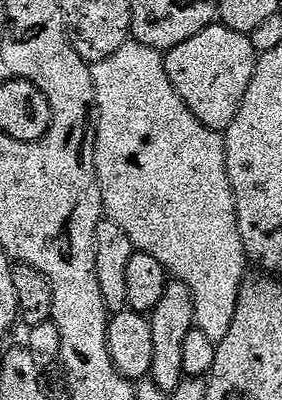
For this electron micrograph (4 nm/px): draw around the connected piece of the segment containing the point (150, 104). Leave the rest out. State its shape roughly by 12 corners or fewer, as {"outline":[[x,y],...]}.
{"outline":[[133,40],[90,66],[105,217],[228,335],[248,259],[226,167]]}

